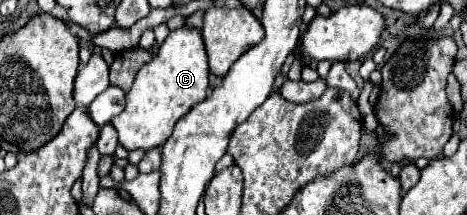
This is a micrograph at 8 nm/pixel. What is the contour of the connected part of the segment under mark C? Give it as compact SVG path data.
M178 27L170 31L158 49L158 55L138 71L132 89L126 93L126 109L112 119L120 145L128 151L148 151L162 145L172 135L174 123L196 103L204 101L208 95L208 77L210 67L202 31L196 27Z

